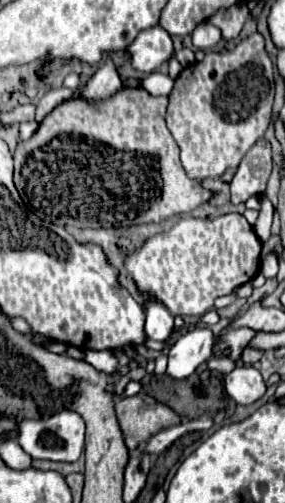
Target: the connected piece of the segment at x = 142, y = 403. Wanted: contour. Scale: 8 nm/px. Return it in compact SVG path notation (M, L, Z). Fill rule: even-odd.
M143 391L135 397L117 399L115 413L129 451L133 451L139 443L147 441L157 431L177 425L181 421L173 409L155 401Z

